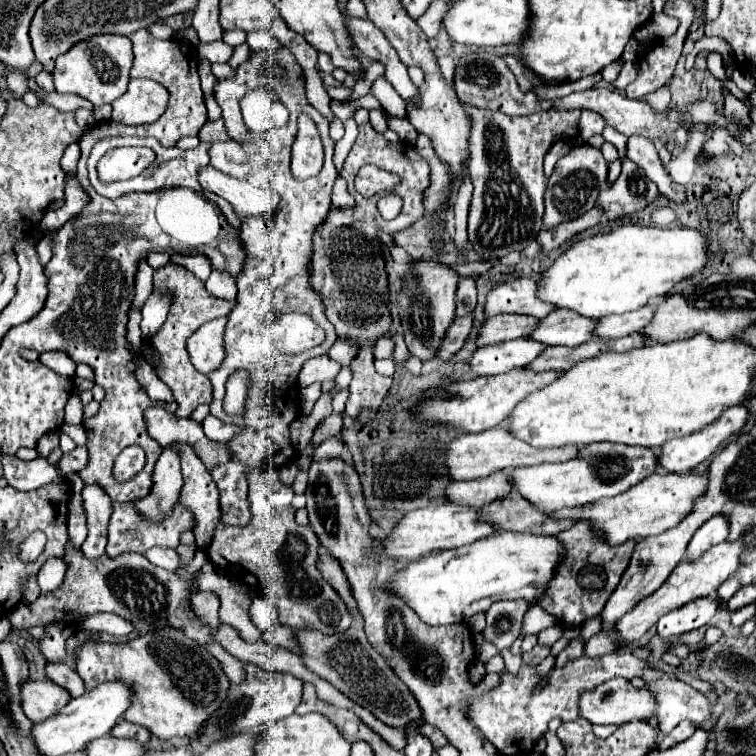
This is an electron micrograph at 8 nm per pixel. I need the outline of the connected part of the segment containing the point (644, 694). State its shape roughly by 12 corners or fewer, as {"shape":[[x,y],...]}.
{"shape":[[624,678],[582,694],[580,716],[622,726],[656,718],[656,696]]}

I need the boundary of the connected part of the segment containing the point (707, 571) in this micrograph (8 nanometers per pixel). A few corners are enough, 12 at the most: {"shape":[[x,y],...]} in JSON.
{"shape":[[744,536],[680,562],[616,628],[626,644],[666,612],[712,596],[738,570]]}

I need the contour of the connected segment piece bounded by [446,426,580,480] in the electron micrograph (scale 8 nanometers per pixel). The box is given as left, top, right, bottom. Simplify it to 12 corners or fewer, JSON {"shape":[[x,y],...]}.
{"shape":[[508,426],[448,444],[454,480],[576,458],[578,446],[536,450]]}

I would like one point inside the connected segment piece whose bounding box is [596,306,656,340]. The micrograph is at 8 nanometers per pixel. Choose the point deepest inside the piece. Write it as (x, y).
(614, 326)

